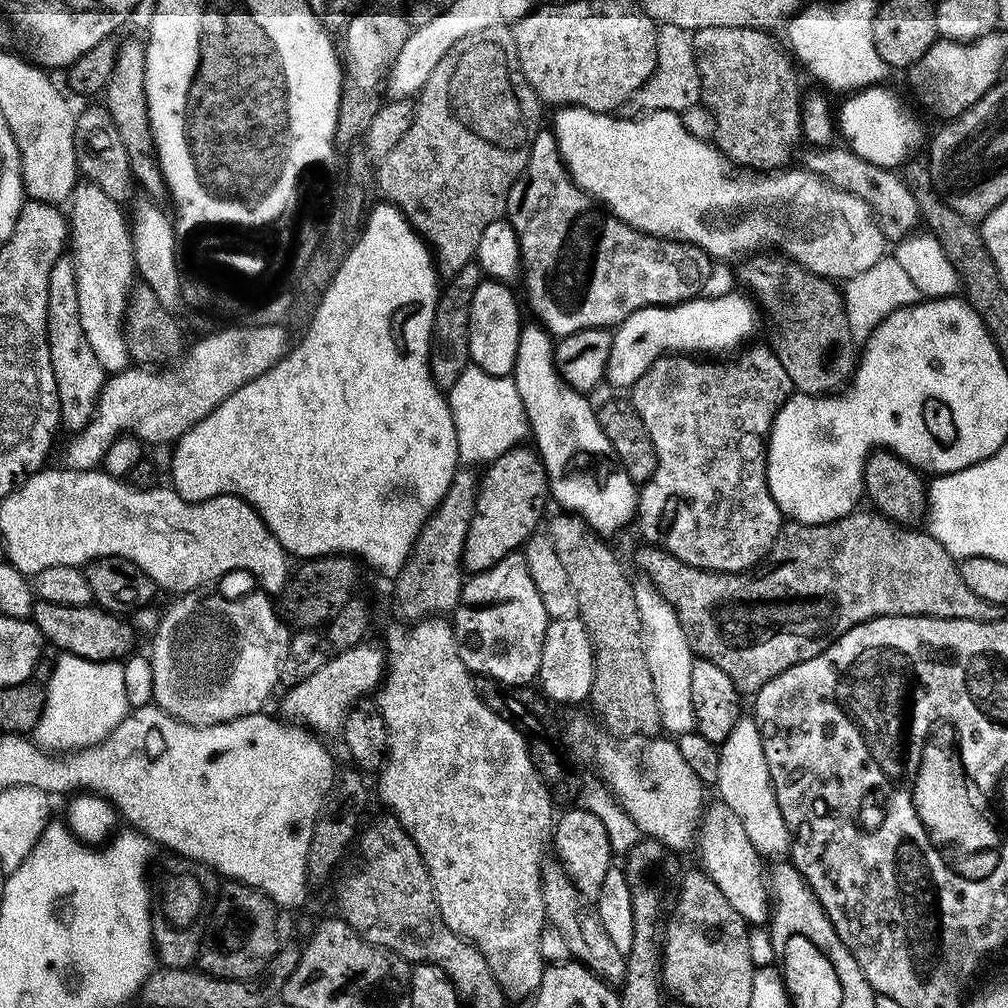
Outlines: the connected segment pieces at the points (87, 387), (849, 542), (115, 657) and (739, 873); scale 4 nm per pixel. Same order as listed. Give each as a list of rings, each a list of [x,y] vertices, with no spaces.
[[[61,255],[50,270],[50,282],[46,294],[48,315],[48,345],[50,366],[54,366],[54,382],[60,399],[60,422],[69,433],[78,432],[87,426],[96,413],[96,400],[106,379],[104,367],[94,358],[94,349],[82,334],[82,318],[78,318],[78,286],[76,268],[71,255]]]
[[[853,510],[847,516],[825,524],[785,523],[767,556],[747,572],[711,572],[705,568],[695,568],[674,558],[674,554],[670,554],[666,549],[655,546],[644,546],[640,552],[640,566],[645,572],[643,575],[648,583],[656,587],[662,599],[678,614],[678,622],[682,622],[682,634],[686,634],[686,642],[690,642],[693,653],[699,659],[714,662],[714,666],[718,666],[718,670],[723,670],[726,678],[730,678],[730,682],[734,682],[734,686],[742,694],[755,694],[758,690],[762,690],[762,686],[766,686],[766,682],[782,674],[782,670],[790,670],[790,666],[798,666],[798,662],[806,662],[822,654],[822,650],[826,650],[854,626],[879,616],[937,616],[940,620],[997,619],[997,605],[988,604],[966,587],[966,582],[962,582],[957,557],[950,555],[942,546],[942,542],[935,540],[927,531],[915,532],[917,530],[915,527],[897,524],[895,520],[887,520],[875,510],[860,511]]]
[[[36,600],[30,617],[41,637],[60,648],[61,653],[87,660],[120,662],[129,655],[126,624],[117,613],[95,606],[58,606],[54,602]]]
[[[722,802],[709,803],[698,829],[699,867],[712,879],[714,886],[726,894],[726,902],[738,910],[738,914],[750,926],[767,925],[770,920],[770,897],[766,883],[766,864],[761,854],[750,842],[746,826]]]

